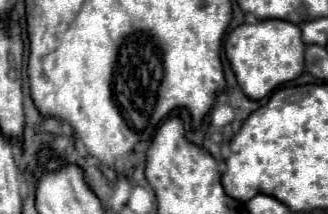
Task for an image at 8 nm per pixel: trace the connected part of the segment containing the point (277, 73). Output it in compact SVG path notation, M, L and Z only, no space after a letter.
M261 20L257 24L241 24L225 40L225 54L237 76L243 94L251 100L261 100L277 86L299 78L305 70L305 44L297 24L285 20Z

